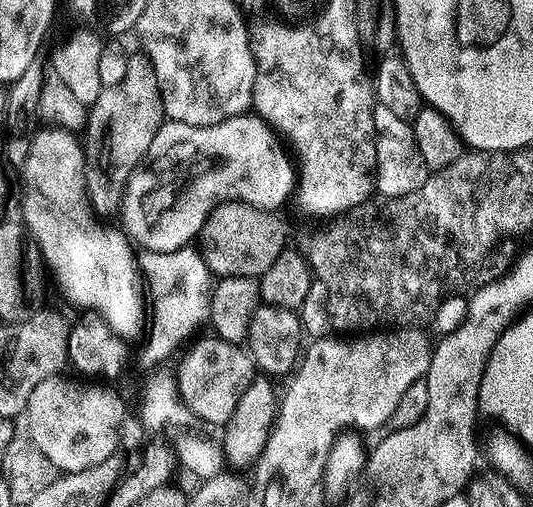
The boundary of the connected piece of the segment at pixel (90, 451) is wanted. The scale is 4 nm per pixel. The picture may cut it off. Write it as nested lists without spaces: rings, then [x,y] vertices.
[[[57,373],[46,377],[42,382],[36,386],[34,393],[28,395],[28,400],[22,404],[22,415],[24,411],[24,423],[28,426],[26,431],[27,438],[32,440],[34,445],[38,445],[38,449],[47,457],[54,466],[56,466],[57,472],[67,473],[80,470],[86,470],[88,467],[96,466],[102,461],[106,461],[110,456],[117,454],[118,448],[116,446],[120,443],[120,426],[124,423],[124,403],[120,400],[120,395],[116,391],[111,391],[111,386],[105,385],[100,381],[81,381],[79,378],[71,377],[67,379],[64,373]]]

